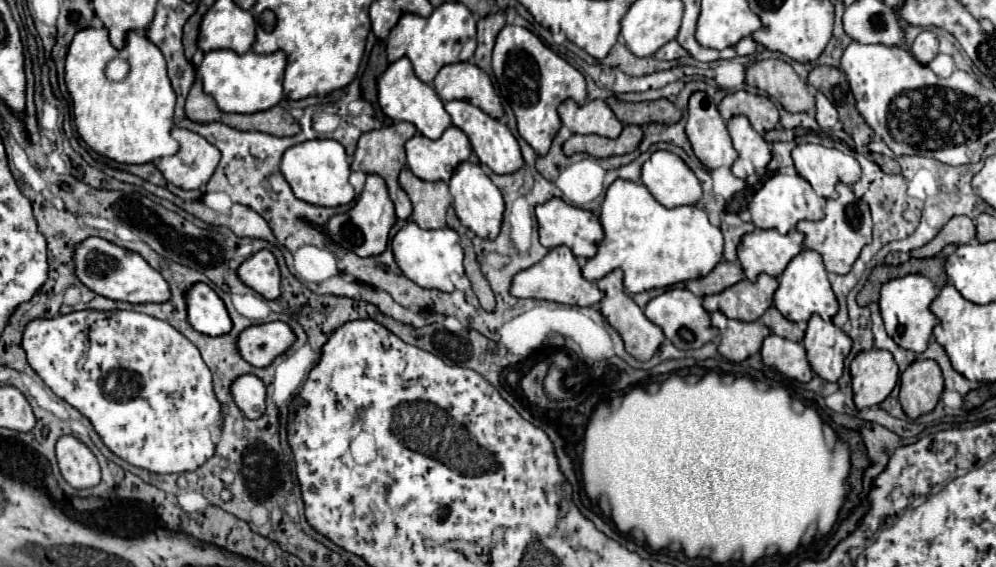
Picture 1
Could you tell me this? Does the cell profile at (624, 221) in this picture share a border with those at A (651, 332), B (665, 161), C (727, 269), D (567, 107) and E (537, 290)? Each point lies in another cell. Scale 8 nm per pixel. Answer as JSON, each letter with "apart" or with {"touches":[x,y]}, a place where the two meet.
{"A":{"touches":[623,279]},"B":{"touches":[662,204]},"C":{"touches":[703,276]},"D":"apart","E":{"touches":[584,276]}}

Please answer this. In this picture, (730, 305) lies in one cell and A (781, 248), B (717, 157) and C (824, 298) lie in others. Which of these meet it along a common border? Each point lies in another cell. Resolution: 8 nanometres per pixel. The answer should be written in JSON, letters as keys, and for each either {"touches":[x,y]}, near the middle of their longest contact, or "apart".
{"A":{"touches":[758,276]},"B":"apart","C":{"touches":[774,291]}}

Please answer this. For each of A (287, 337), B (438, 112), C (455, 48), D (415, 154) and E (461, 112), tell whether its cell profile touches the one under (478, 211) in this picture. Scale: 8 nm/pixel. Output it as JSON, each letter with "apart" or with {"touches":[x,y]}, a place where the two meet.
{"A":"apart","B":"apart","C":"apart","D":{"touches":[457,166]},"E":{"touches":[481,165]}}

